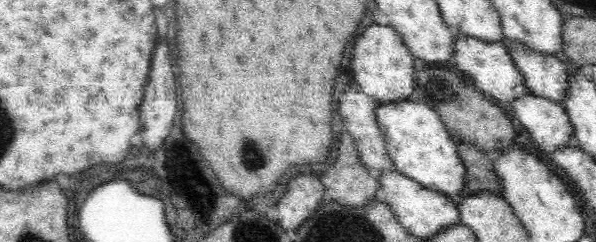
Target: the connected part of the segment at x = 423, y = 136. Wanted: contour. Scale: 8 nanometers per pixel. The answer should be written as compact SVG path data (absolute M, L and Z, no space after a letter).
M411 99L398 103L376 102L375 122L385 143L394 169L402 172L422 186L440 191L456 199L464 191L464 166L456 151L455 142L444 127L439 115L428 105Z

